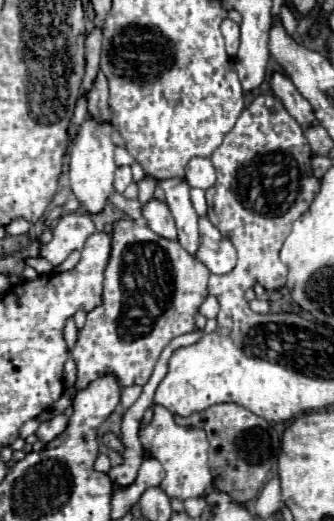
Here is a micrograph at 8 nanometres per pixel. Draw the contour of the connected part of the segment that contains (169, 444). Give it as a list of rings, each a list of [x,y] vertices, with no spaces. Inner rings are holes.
[[[154,406],[154,418],[140,428],[138,438],[144,446],[144,450],[160,460],[160,464],[166,470],[166,478],[162,480],[160,488],[170,496],[170,498],[180,498],[186,500],[190,496],[202,496],[204,490],[210,486],[212,482],[212,474],[210,474],[210,466],[208,466],[208,438],[204,430],[198,430],[194,426],[180,426],[176,424],[174,416],[162,408],[162,406]]]

